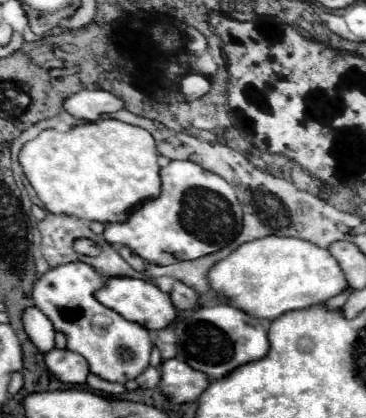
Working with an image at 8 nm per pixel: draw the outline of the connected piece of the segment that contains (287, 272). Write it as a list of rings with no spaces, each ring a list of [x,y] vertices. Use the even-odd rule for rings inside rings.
[[[263,237],[249,243],[243,243],[239,249],[235,249],[227,259],[219,261],[209,271],[209,283],[211,289],[227,295],[239,309],[243,309],[249,315],[255,315],[259,319],[275,319],[287,311],[305,309],[313,305],[323,305],[327,299],[343,293],[349,289],[349,283],[345,279],[345,273],[341,271],[337,259],[329,253],[329,249],[321,249],[309,241],[295,239],[295,237]]]

